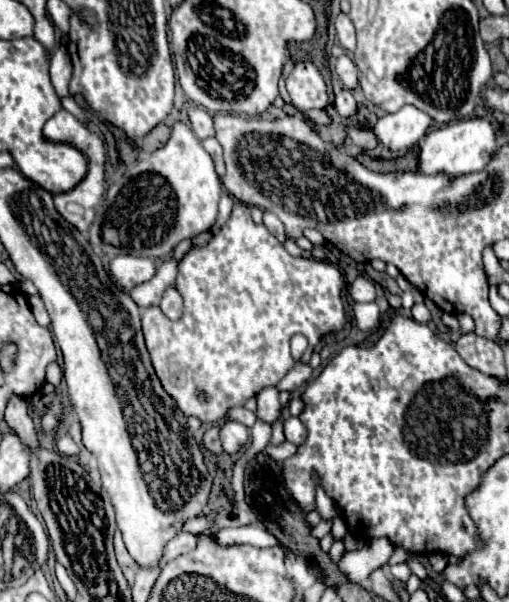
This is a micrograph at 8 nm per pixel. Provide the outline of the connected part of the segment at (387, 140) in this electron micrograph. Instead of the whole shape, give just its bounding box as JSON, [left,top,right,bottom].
[374,106,432,152]

